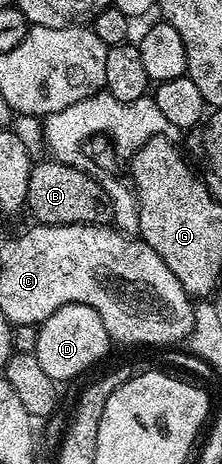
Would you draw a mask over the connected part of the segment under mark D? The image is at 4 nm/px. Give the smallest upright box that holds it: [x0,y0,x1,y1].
[33,303,112,385]

